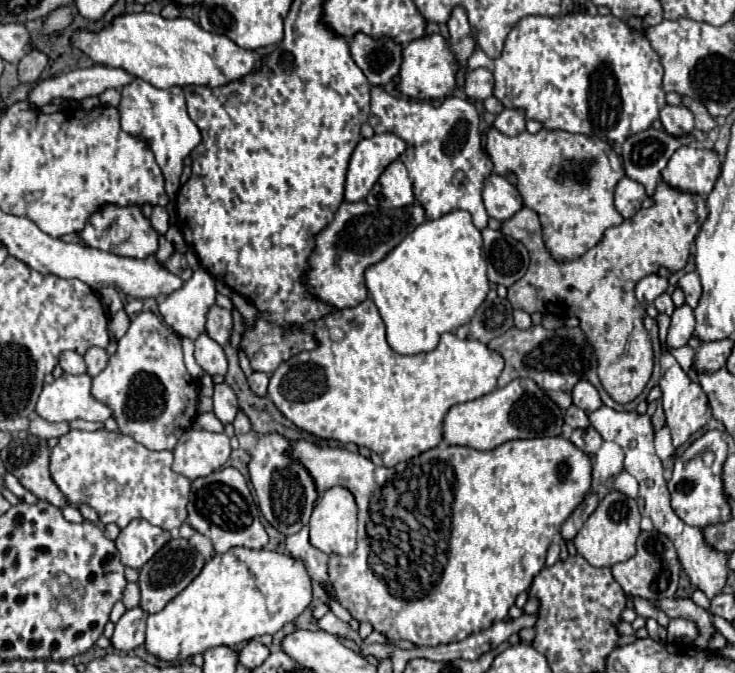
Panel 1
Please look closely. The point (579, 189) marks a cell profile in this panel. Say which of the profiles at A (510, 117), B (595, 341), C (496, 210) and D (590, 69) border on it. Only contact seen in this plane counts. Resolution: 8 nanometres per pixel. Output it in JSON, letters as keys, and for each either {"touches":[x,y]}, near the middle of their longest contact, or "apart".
{"A":{"touches":[506,134]},"B":{"touches":[544,241]},"C":{"touches":[520,195]},"D":{"touches":[582,134]}}

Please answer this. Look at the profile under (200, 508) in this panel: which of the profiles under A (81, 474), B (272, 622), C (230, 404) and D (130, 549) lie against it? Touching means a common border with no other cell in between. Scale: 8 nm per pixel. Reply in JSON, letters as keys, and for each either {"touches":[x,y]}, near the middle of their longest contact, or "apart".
{"A":{"touches":[187,500]},"B":{"touches":[241,546]},"C":"apart","D":"apart"}

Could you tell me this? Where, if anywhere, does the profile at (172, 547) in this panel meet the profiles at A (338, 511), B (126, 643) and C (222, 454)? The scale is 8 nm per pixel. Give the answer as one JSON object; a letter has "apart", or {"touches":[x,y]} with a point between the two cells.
{"A":"apart","B":{"touches":[143,610]},"C":"apart"}

